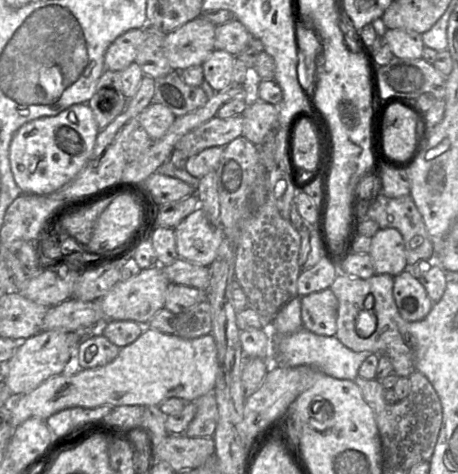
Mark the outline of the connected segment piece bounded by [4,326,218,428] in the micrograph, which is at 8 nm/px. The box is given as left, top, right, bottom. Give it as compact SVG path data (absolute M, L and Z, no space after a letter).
M144 326L142 334L131 344L120 348L116 358L108 364L81 369L75 374L53 376L29 393L11 395L4 406L11 412L15 428L29 418L46 420L63 409L73 407L159 406L171 397L192 402L213 392L217 372L217 347L211 333L186 339Z

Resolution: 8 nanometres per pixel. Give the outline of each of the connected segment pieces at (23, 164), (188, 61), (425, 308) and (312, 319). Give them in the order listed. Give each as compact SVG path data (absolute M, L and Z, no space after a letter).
M75 104L55 116L34 119L22 125L9 146L10 169L25 194L50 195L72 180L90 157L99 133L88 104Z
M204 17L195 18L168 32L162 49L174 71L203 62L215 50L216 26Z
M411 269L394 277L393 297L400 316L409 323L424 319L434 304Z
M330 288L301 297L303 327L322 336L335 336L338 300Z

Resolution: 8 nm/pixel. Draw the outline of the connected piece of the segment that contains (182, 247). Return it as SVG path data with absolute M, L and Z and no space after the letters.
M202 208L188 215L174 231L179 258L205 267L216 259L223 230L209 222Z

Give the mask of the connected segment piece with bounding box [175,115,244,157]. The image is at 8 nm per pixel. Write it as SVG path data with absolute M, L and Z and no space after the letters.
M242 115L228 119L220 119L216 116L185 135L176 144L175 149L192 157L207 148L225 148L229 143L242 136L243 124Z

